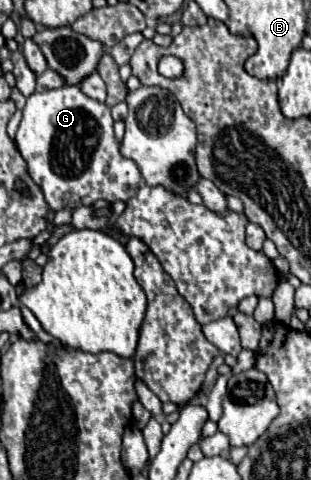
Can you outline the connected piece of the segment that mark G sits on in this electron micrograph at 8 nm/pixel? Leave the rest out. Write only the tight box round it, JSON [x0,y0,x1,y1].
[16,87,142,211]

